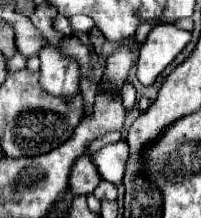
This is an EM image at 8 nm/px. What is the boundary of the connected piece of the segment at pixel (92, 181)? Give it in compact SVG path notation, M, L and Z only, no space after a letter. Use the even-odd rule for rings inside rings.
M83 155L81 159L77 159L69 177L71 191L75 195L91 193L99 183L101 183L101 175L97 175L97 169L93 167L93 161L89 159L89 155Z

